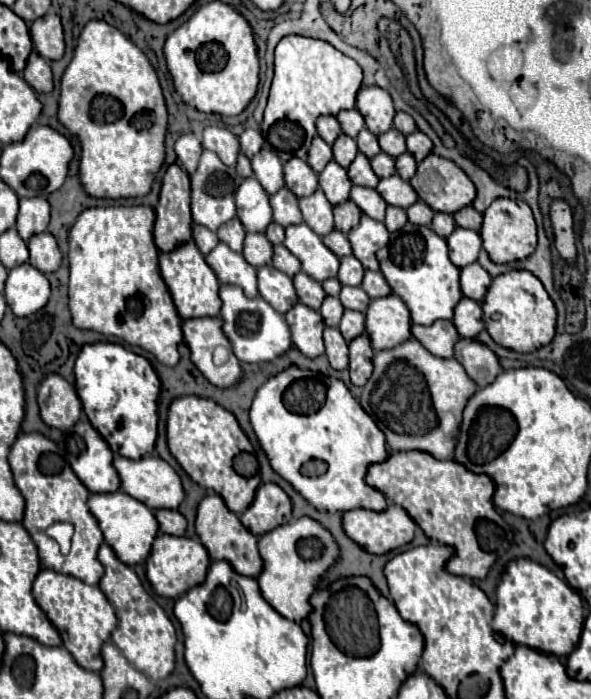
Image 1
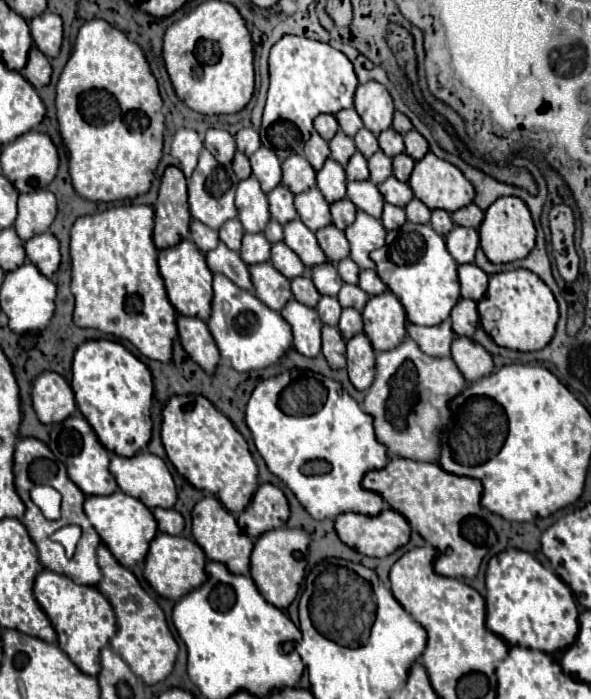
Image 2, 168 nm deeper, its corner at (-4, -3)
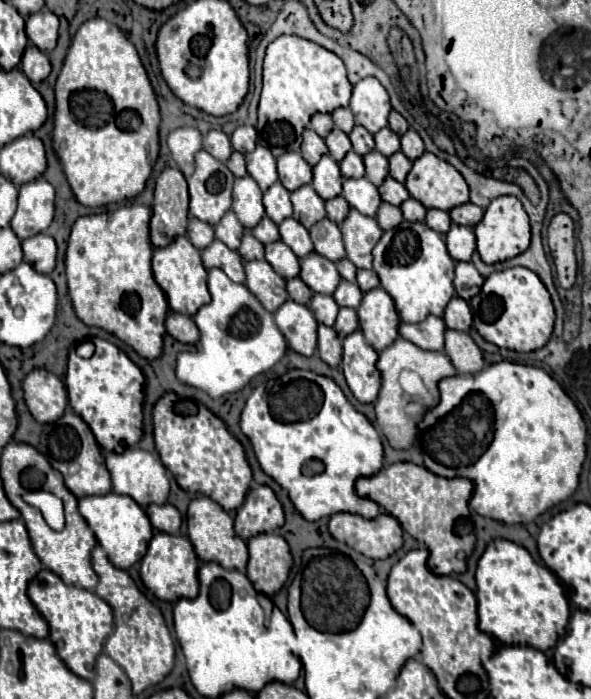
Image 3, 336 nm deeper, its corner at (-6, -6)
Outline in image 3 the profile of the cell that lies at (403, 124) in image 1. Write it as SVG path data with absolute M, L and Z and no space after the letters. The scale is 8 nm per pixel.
M392 110L390 118L388 118L388 128L390 128L390 130L394 130L398 136L402 136L402 134L408 130L408 122L406 122L398 112L394 112L394 110Z

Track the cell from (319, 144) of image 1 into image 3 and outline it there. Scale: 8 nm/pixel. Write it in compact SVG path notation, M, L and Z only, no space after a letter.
M306 128L300 154L302 154L302 158L304 158L310 166L316 166L316 164L320 162L320 158L322 158L324 154L328 154L328 148L326 148L324 138L320 138L314 130Z

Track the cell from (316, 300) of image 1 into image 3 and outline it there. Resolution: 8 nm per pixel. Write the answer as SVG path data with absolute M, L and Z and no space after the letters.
M292 278L286 282L286 290L288 290L288 296L298 302L298 304L308 304L310 298L312 298L312 290L300 280L300 278Z

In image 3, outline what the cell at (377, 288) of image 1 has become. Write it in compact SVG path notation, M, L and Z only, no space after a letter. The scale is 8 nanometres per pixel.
M358 270L358 286L362 292L368 292L368 290L378 288L380 280L374 270Z

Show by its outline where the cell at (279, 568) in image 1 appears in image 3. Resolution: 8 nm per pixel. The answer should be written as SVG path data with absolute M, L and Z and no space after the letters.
M262 534L248 540L248 550L248 578L254 588L266 596L278 594L294 566L288 542L278 534Z

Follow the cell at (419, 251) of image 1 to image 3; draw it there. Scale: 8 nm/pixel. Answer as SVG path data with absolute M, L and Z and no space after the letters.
M404 220L400 232L398 228L392 228L382 234L372 256L374 272L378 274L382 288L394 298L402 322L418 324L428 316L444 316L448 302L456 296L452 284L456 262L450 260L442 234L428 228L424 222Z

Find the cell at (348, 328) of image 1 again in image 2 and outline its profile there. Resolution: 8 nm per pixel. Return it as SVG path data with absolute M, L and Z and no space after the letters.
M342 309L342 317L338 323L338 331L348 341L350 337L362 333L362 315L356 309Z

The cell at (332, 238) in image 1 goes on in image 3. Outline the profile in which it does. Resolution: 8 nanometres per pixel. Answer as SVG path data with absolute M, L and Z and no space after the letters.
M324 218L318 224L314 224L310 228L310 236L312 236L312 242L314 242L314 250L320 256L324 256L332 262L338 262L338 260L346 258L340 228L330 218Z

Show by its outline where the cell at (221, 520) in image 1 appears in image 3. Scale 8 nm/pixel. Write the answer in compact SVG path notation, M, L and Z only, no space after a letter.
M197 496L188 508L188 536L202 562L218 562L228 570L246 570L248 548L246 542L234 532L232 518L208 496Z

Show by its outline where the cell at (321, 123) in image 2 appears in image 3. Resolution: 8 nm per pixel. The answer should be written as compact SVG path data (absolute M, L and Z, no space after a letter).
M314 114L314 116L312 116L312 122L310 122L310 128L312 128L318 136L326 138L326 136L332 132L332 128L334 128L332 116L330 116L330 114Z

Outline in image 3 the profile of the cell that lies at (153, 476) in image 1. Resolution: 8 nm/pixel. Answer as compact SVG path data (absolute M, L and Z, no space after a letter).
M128 448L122 454L114 454L114 452L108 454L106 452L104 460L106 460L106 468L112 474L112 490L116 494L124 494L124 496L134 498L142 508L148 508L150 504L166 504L168 502L170 477L156 449L154 452L146 452L140 448Z

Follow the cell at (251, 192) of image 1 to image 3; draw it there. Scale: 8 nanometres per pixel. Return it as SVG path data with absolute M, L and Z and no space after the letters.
M250 176L236 178L232 194L232 210L236 212L240 224L248 230L252 230L266 216L262 204L262 190Z

